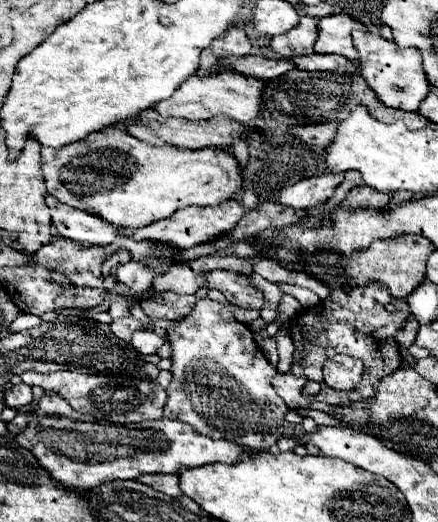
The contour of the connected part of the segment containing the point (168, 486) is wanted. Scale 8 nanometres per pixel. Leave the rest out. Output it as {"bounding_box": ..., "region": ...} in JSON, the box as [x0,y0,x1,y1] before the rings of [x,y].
{"bounding_box":[137,473,183,497],"region":[[[155,473],[155,475],[143,475],[143,477],[139,477],[137,481],[143,483],[143,485],[153,487],[153,489],[157,489],[157,491],[167,493],[169,497],[179,497],[179,495],[183,495],[183,493],[179,491],[177,475],[161,475],[161,473]]]}

